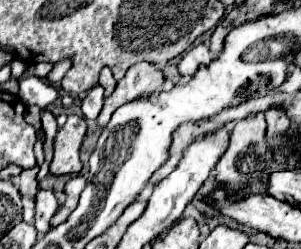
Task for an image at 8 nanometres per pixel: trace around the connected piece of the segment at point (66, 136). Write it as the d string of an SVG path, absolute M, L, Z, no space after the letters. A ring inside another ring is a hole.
M70 114L66 124L58 130L58 134L54 138L54 158L50 164L52 176L78 174L82 170L80 146L82 146L86 128L88 128L88 124L80 116Z

